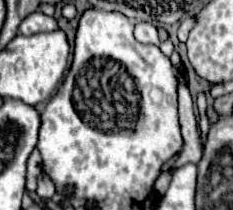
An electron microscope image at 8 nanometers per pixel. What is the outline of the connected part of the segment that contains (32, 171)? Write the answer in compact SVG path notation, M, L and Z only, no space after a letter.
M33 149L33 153L27 159L27 189L35 191L37 189L37 177L41 175L41 155L37 149Z

